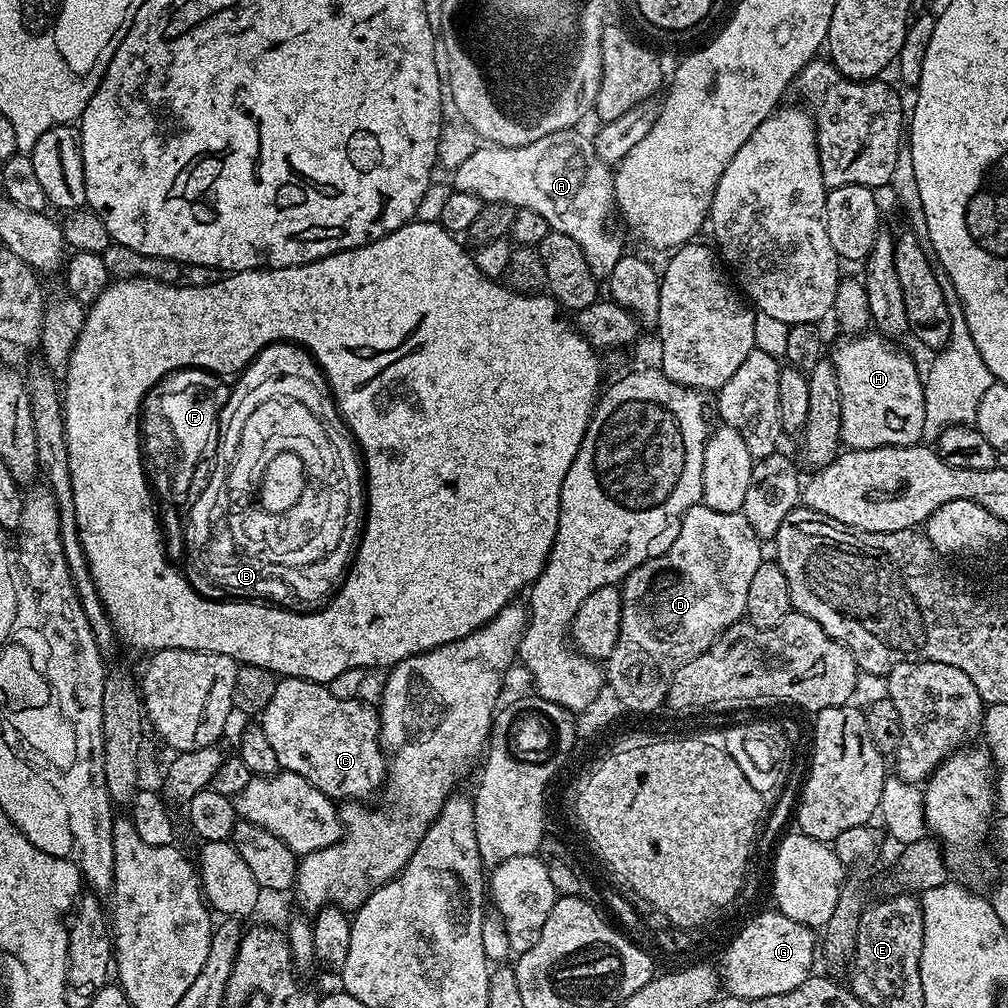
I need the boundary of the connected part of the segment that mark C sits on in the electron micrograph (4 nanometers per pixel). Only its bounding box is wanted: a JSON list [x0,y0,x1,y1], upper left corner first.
[258,676,386,802]

